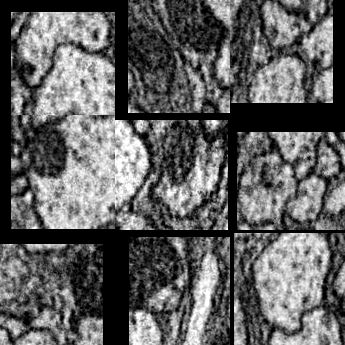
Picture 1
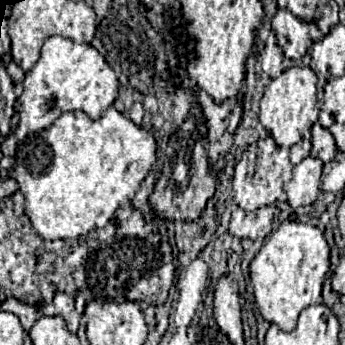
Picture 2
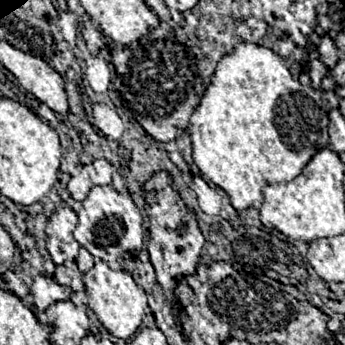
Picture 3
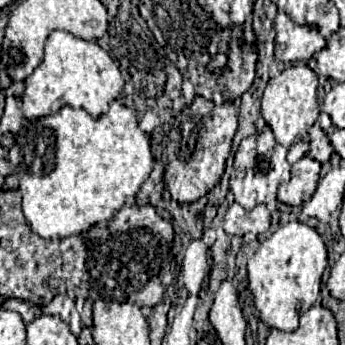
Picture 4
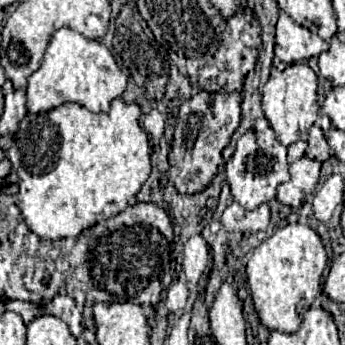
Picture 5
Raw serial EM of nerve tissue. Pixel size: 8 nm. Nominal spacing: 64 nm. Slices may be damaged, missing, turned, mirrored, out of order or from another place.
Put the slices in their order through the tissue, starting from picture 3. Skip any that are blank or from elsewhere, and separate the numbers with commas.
3, 5, 4, 1, 2

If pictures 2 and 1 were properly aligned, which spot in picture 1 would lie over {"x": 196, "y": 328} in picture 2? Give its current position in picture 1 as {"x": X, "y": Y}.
{"x": 210, "y": 334}

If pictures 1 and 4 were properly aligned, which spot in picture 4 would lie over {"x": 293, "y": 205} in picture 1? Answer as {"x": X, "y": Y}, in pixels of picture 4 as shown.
{"x": 287, "y": 189}

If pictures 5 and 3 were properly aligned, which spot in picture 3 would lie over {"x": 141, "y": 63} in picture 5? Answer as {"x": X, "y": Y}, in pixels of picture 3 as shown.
{"x": 261, "y": 244}

